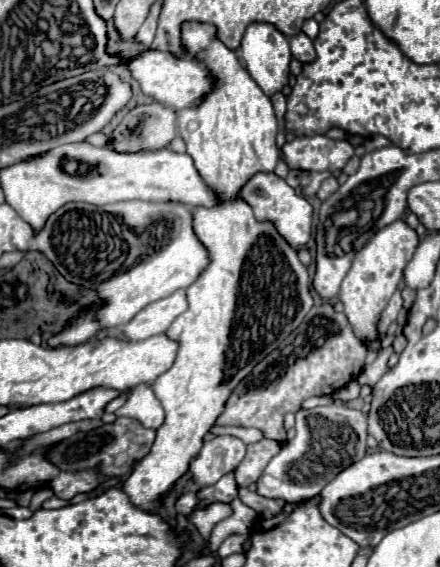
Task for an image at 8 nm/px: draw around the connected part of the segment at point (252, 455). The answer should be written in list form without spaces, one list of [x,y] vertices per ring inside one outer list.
[[[262,439],[258,443],[248,445],[246,449],[246,457],[242,459],[242,463],[236,467],[236,481],[240,487],[250,487],[252,483],[256,483],[264,471],[264,467],[268,465],[268,461],[280,453],[282,443],[274,441],[274,439]]]

